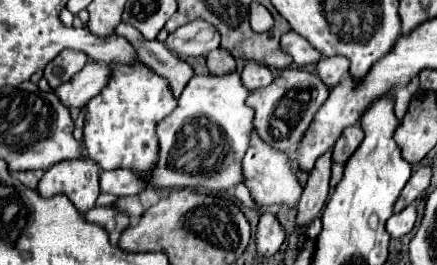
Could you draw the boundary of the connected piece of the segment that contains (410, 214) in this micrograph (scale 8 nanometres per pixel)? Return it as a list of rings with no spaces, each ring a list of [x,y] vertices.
[[[409,204],[405,210],[401,210],[399,214],[393,214],[387,220],[387,232],[391,234],[391,238],[401,238],[407,232],[411,232],[411,228],[415,226],[417,220],[417,208],[415,204]]]

